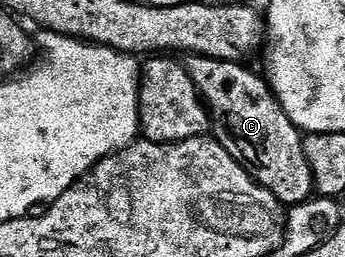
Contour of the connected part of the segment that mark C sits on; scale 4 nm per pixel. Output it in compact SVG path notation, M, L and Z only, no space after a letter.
M189 55L186 67L205 105L210 109L211 135L248 171L250 178L254 178L262 187L270 190L270 194L274 194L274 198L278 198L285 206L313 199L316 183L310 170L310 162L306 162L304 136L300 129L294 126L294 122L290 122L290 118L272 95L267 79L261 73L259 76L258 73L251 72L243 63L209 56Z

